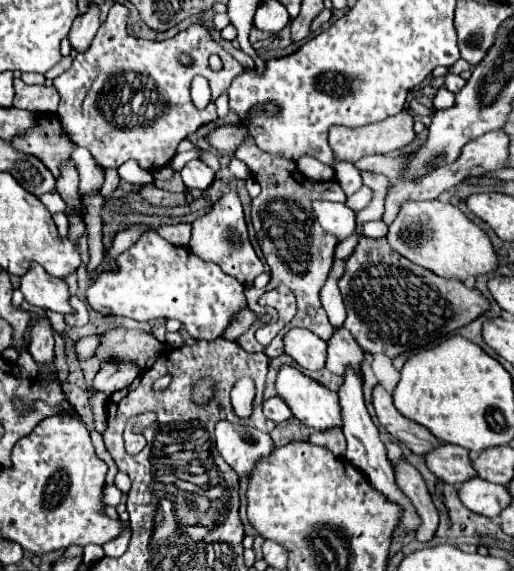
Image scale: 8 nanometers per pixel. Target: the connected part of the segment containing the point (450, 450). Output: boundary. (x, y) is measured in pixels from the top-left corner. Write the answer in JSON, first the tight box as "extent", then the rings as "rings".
{"extent":[426,445,476,485],"rings":[[[440,445],[430,455],[426,455],[426,461],[432,473],[450,485],[462,485],[464,481],[476,477],[470,451],[458,445]]]}

